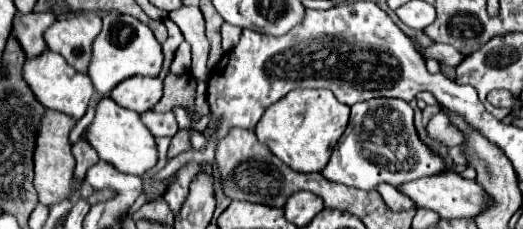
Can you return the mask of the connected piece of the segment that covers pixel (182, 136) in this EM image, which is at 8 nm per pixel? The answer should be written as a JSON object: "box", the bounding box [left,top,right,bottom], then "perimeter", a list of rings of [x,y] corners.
{"box":[168,129,191,159],"perimeter":[[[179,129],[171,140],[168,150],[168,159],[172,159],[181,152],[191,150],[190,135],[191,129]]]}

